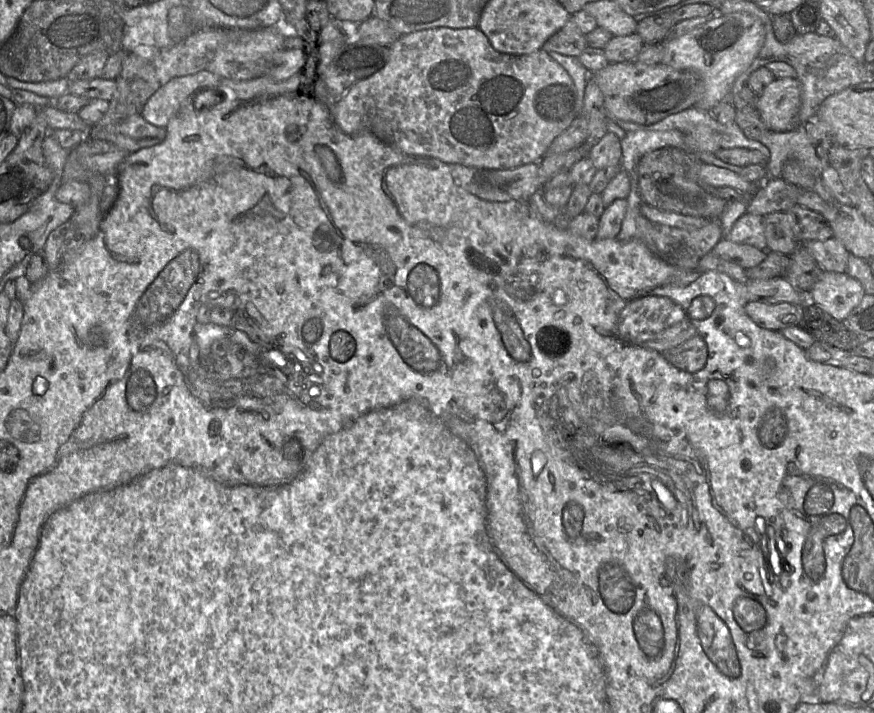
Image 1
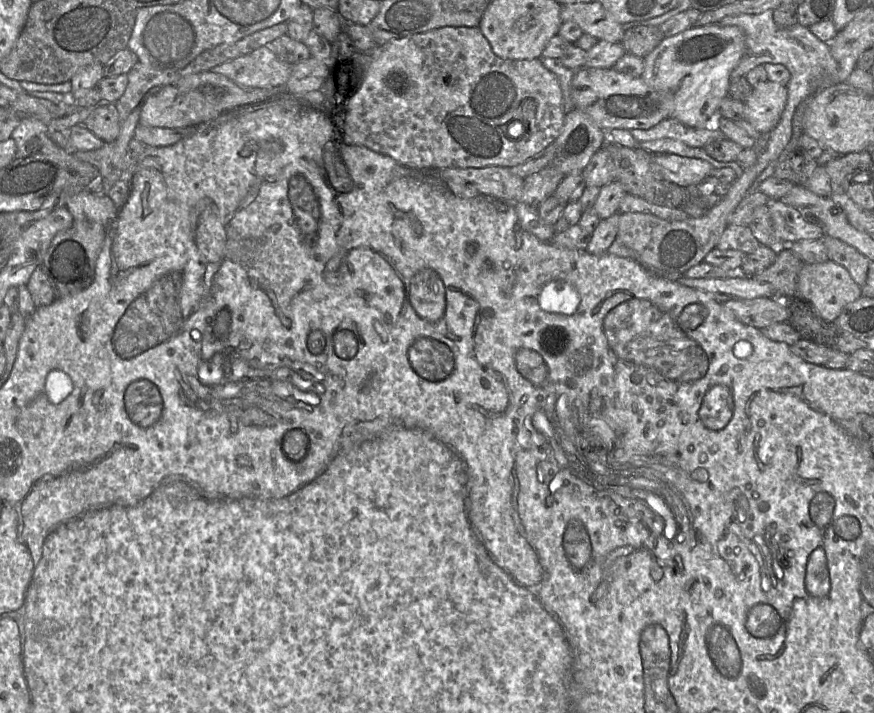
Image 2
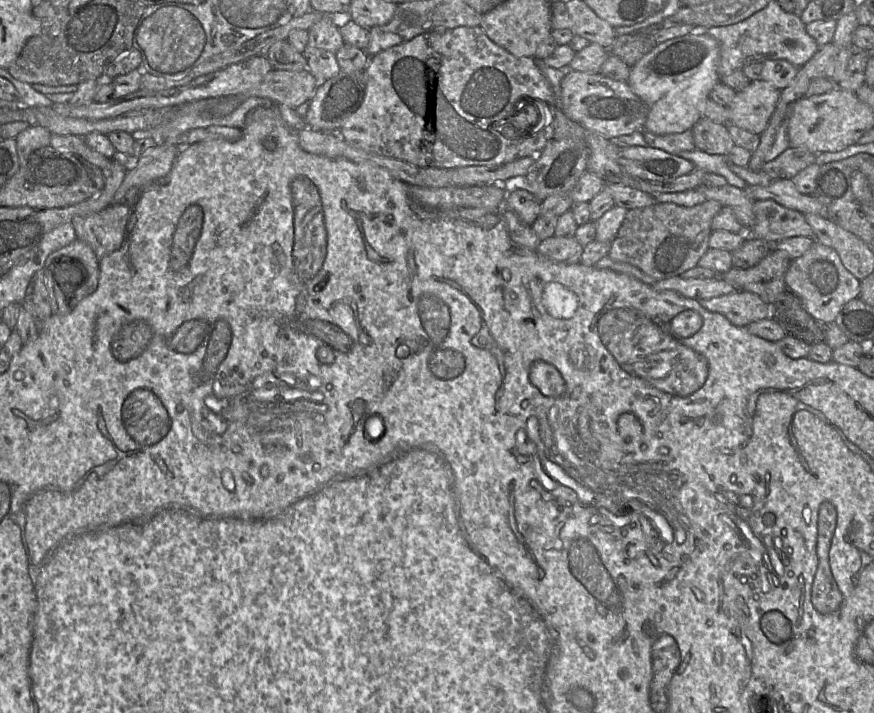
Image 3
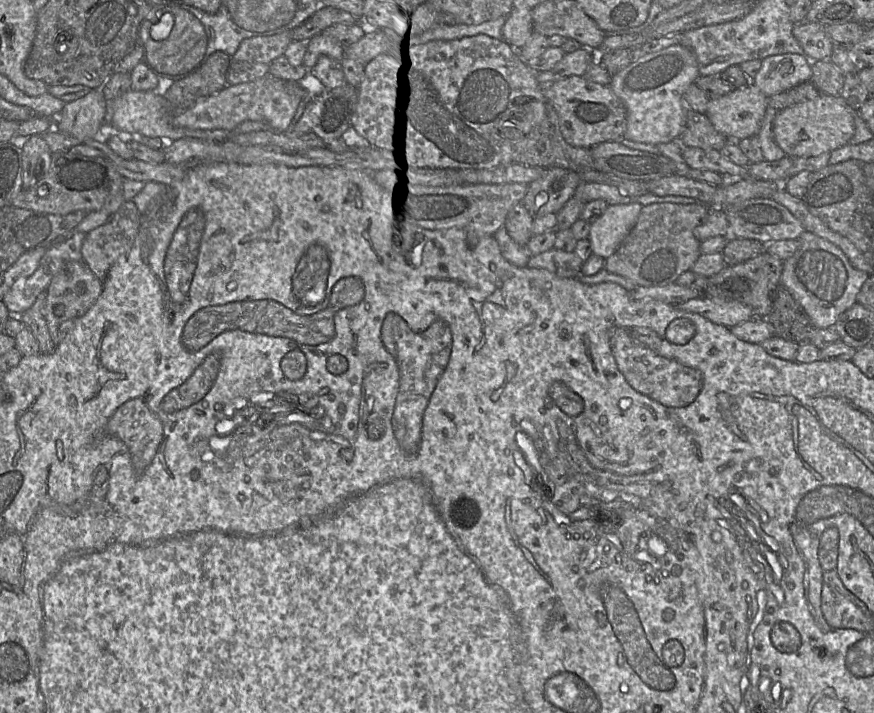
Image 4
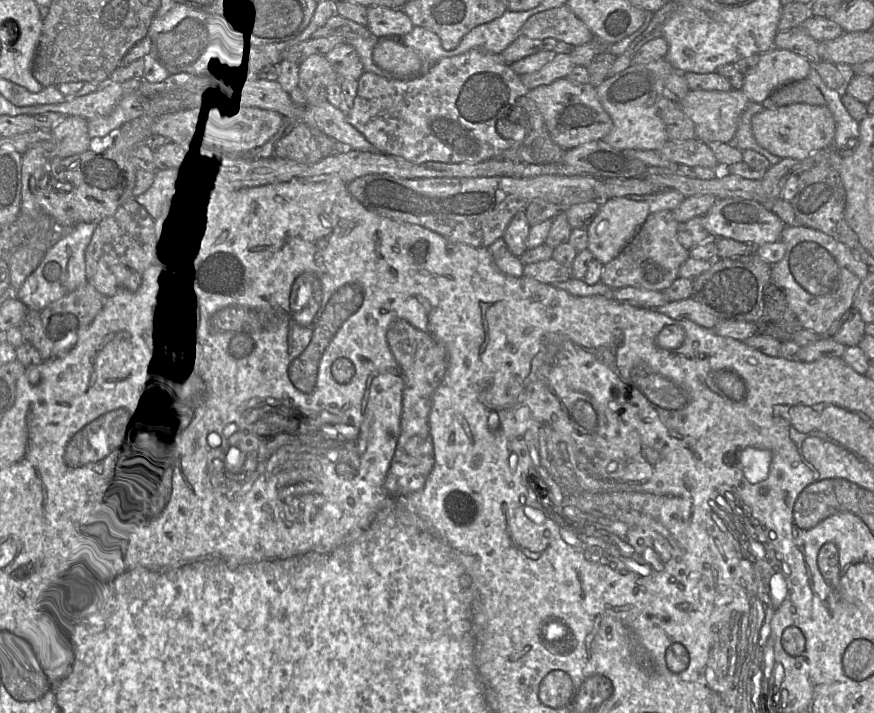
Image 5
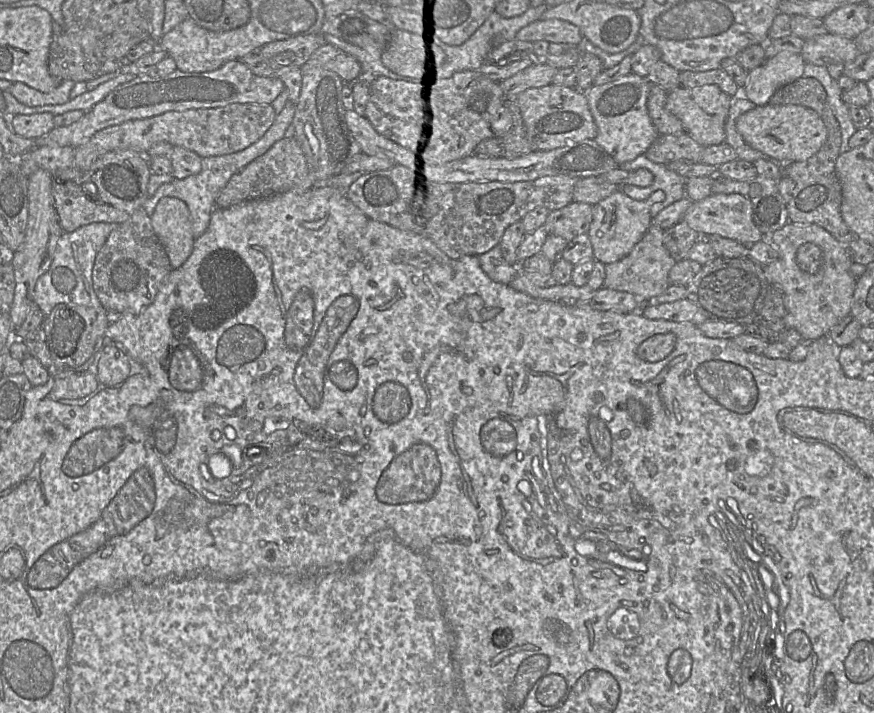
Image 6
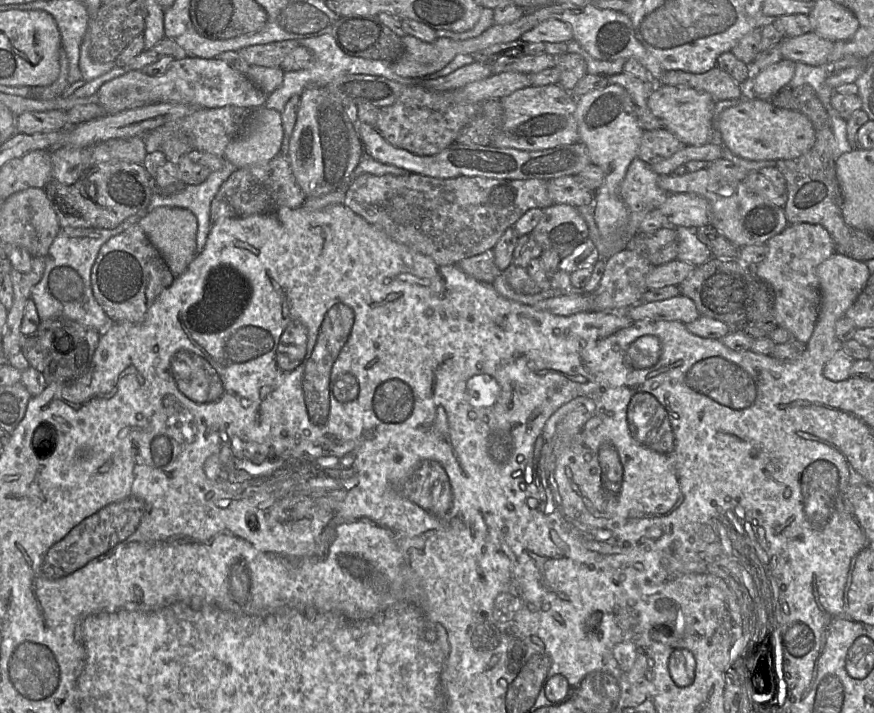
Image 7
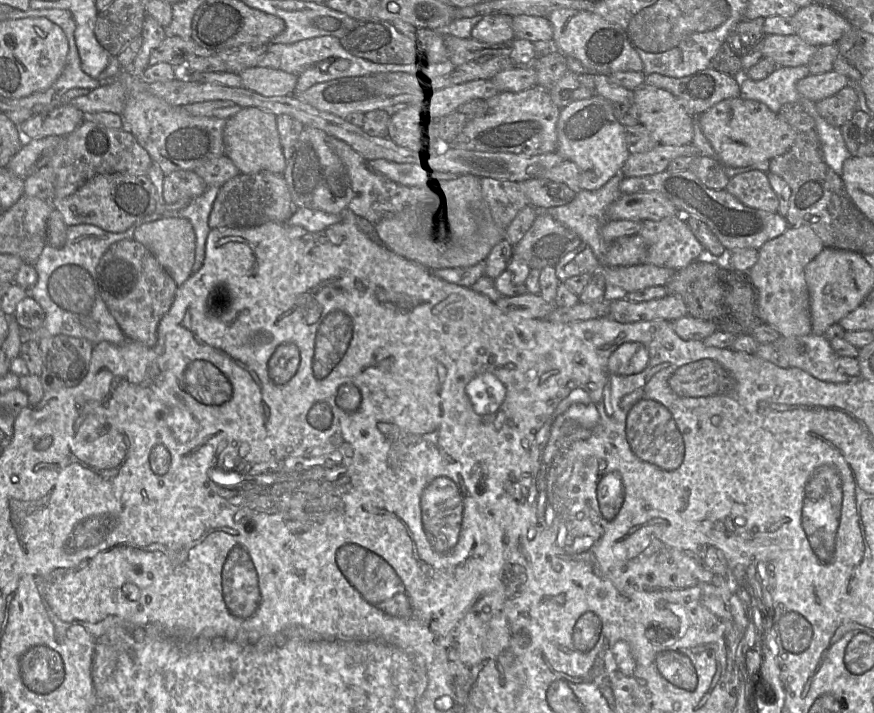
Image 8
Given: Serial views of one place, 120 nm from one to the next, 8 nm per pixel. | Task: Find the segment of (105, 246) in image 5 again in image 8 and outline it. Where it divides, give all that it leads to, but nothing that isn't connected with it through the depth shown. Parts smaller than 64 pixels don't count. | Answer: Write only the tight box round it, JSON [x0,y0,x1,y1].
[97,239,178,346]

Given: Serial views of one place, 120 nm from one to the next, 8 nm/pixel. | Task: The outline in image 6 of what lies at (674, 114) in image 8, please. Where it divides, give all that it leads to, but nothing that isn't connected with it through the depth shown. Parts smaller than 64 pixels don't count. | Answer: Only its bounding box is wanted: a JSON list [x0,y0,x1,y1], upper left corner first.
[667,85,733,147]

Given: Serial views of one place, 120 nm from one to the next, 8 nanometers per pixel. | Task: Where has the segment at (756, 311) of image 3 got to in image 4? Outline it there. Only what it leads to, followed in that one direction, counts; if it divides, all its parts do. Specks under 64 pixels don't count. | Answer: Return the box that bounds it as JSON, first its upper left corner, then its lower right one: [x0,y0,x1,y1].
[674,296,754,328]

